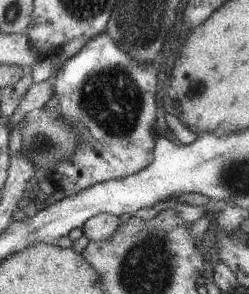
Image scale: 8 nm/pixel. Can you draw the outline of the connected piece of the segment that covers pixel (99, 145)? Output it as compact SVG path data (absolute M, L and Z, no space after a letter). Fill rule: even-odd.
M108 30L96 35L82 50L61 67L61 82L56 85L63 115L70 125L74 124L83 137L83 143L75 155L59 164L59 168L50 174L56 189L63 191L66 197L73 197L98 183L122 179L135 175L148 168L155 158L158 144L156 120L158 120L158 68L153 63L141 63L124 47L112 38Z

